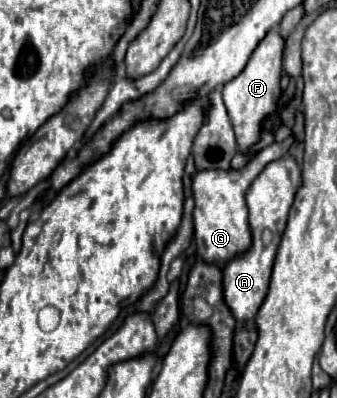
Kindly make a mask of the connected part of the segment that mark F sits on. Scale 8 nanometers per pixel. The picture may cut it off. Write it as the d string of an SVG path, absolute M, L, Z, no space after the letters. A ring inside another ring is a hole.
M274 28L256 46L256 50L252 52L246 68L234 80L230 80L224 86L224 92L222 92L224 94L224 104L228 108L228 116L230 116L230 122L234 126L234 132L236 132L238 150L244 152L244 154L248 154L250 148L254 144L258 144L264 118L276 112L276 104L278 104L278 98L282 94L282 88L280 88L282 50L284 50L284 40L280 36L280 32Z

